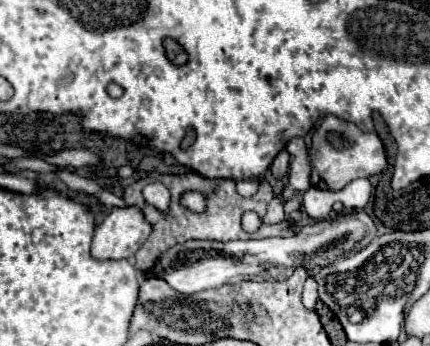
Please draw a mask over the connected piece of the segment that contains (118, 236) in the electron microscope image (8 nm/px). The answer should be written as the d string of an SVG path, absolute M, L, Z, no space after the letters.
M137 206L113 208L95 230L91 254L97 260L131 260L151 230L153 226Z

